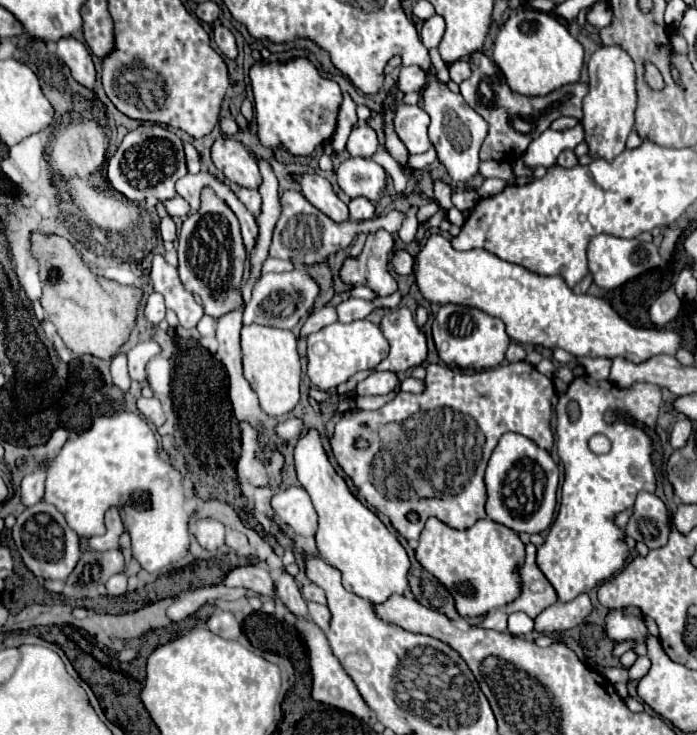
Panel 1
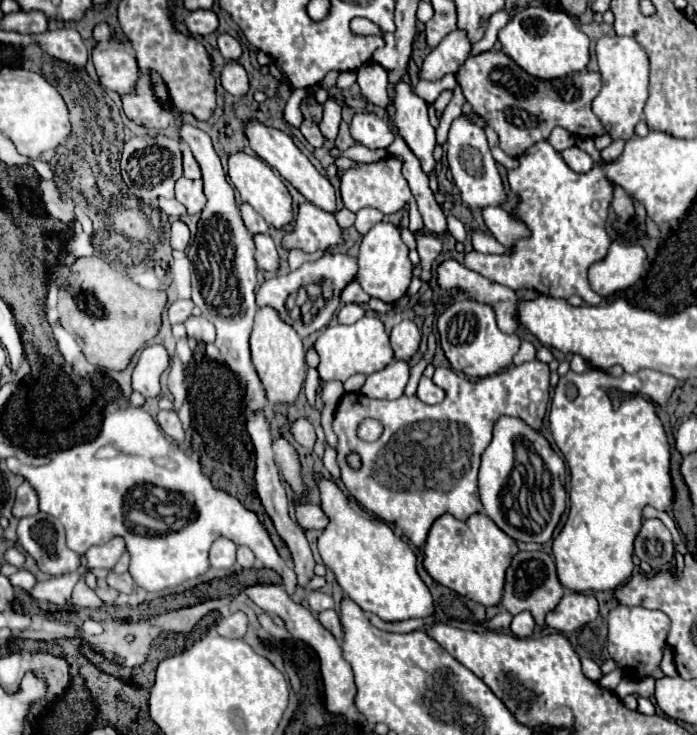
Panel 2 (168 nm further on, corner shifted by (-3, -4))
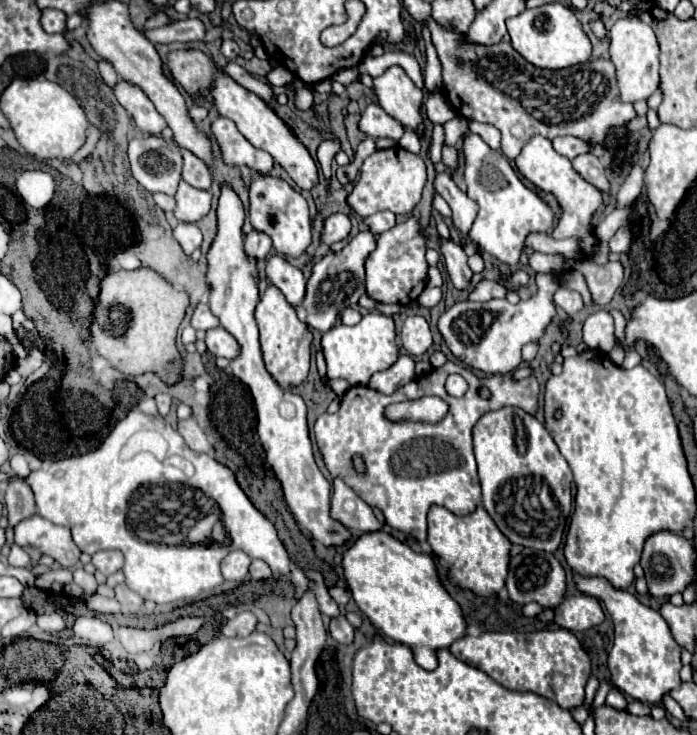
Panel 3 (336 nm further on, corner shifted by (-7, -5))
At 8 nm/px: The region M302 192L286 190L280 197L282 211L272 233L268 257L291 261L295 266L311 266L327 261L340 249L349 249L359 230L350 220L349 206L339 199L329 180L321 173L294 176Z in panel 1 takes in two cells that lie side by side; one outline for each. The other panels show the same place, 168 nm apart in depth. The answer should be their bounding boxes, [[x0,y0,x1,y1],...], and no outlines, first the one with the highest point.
[[294,173,350,223],[268,189,359,266]]

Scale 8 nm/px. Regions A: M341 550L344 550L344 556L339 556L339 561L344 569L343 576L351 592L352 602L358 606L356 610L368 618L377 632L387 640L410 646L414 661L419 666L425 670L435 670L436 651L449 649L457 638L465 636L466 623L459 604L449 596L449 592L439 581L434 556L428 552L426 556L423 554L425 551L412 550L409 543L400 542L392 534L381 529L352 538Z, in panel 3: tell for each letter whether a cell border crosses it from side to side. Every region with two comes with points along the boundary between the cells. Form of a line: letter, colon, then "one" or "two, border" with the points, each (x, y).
A: one

